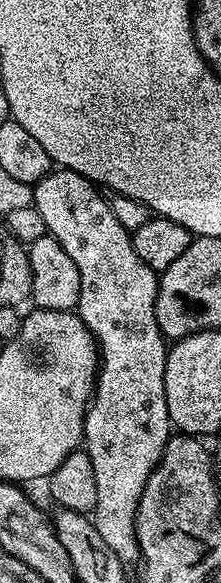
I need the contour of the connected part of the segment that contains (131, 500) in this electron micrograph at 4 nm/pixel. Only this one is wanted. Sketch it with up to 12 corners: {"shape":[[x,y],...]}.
{"shape":[[79,172],[32,205],[79,270],[99,351],[83,449],[91,517],[139,558],[139,500],[171,437],[159,274]]}

